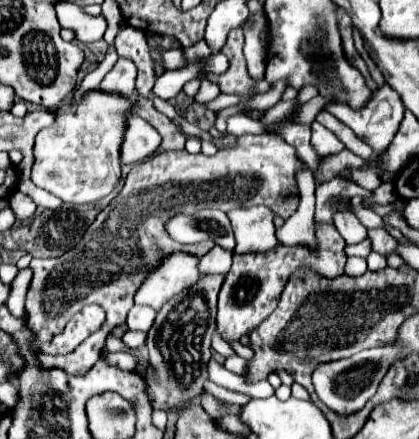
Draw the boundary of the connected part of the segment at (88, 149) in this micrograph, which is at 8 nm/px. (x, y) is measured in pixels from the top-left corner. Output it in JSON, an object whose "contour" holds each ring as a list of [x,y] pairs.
{"contour":[[[90,91],[80,103],[62,105],[56,111],[56,123],[48,129],[38,131],[34,143],[34,165],[32,183],[54,193],[64,203],[94,203],[104,199],[120,181],[120,143],[124,133],[126,115],[130,113],[132,99],[120,99],[118,95],[108,95],[102,91]]]}

